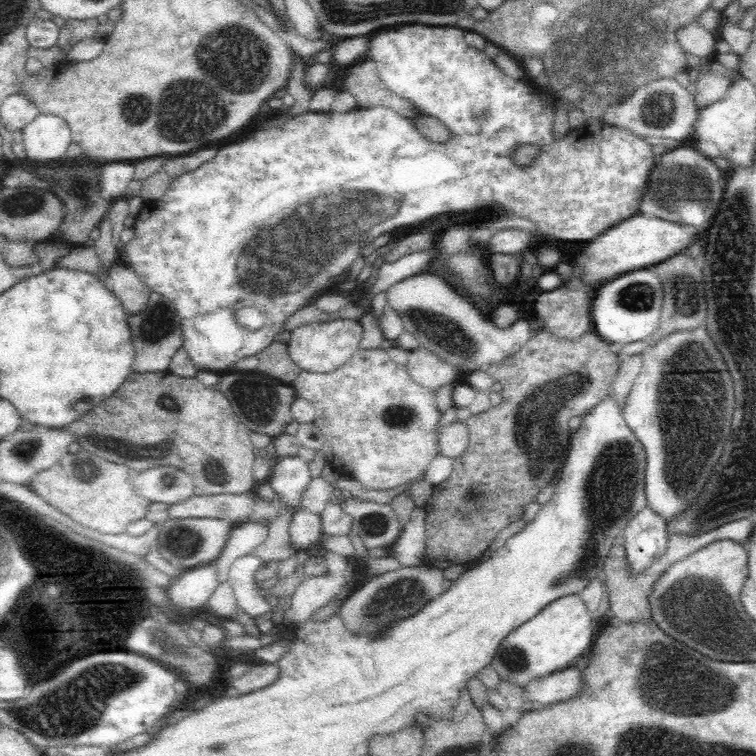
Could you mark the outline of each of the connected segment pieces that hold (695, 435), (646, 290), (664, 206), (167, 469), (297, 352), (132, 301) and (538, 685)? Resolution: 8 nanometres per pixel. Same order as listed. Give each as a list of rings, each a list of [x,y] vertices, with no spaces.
[[[705,326],[674,332],[644,349],[641,354],[642,368],[626,395],[621,415],[643,444],[646,453],[644,488],[647,507],[656,511],[666,522],[672,522],[694,502],[696,496],[702,494],[702,488],[722,456],[734,412],[734,386],[726,363],[713,345]]]
[[[654,266],[620,273],[600,283],[591,298],[590,319],[594,333],[608,342],[608,350],[619,353],[630,342],[645,340],[660,326],[664,289]]]
[[[686,146],[662,153],[648,176],[648,190],[644,194],[644,200],[640,202],[640,213],[670,220],[691,231],[700,232],[712,222],[716,208],[720,206],[720,200],[724,196],[728,178],[734,172],[733,167],[727,164],[724,164],[726,170],[718,168],[720,164],[723,162]]]
[[[174,466],[148,467],[134,476],[136,493],[150,502],[178,504],[188,500],[196,491],[193,478]]]
[[[354,320],[312,322],[291,331],[292,336],[287,342],[288,354],[302,371],[308,372],[325,373],[340,368],[360,349],[362,340],[362,325]]]
[[[126,264],[109,268],[110,284],[128,316],[143,312],[148,304],[149,288]]]
[[[571,665],[562,671],[534,680],[524,687],[527,707],[544,707],[578,697],[583,690],[581,677],[580,670]]]

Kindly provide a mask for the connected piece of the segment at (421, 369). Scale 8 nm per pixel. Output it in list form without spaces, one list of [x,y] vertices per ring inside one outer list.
[[[422,345],[409,351],[406,369],[416,384],[432,389],[434,394],[442,385],[450,384],[458,378],[457,369],[452,363],[424,349]]]

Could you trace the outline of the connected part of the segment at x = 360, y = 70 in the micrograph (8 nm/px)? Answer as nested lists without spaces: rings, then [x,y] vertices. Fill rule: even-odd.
[[[366,58],[363,63],[350,68],[344,80],[344,88],[354,96],[358,107],[383,106],[391,108],[404,118],[412,120],[416,116],[412,101],[392,93],[380,79],[373,59]]]

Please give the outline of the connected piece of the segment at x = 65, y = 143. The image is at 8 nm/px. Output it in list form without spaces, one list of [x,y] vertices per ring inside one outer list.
[[[38,113],[21,130],[25,162],[29,165],[54,164],[64,161],[72,142],[70,127],[64,119],[52,113]]]

